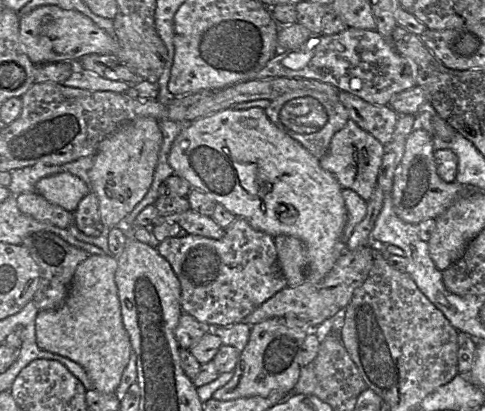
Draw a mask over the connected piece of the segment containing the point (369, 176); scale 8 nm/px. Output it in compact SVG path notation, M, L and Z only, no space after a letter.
M350 119L346 126L333 136L326 154L319 161L324 170L336 177L342 189L351 189L368 202L378 186L383 154L384 145Z

